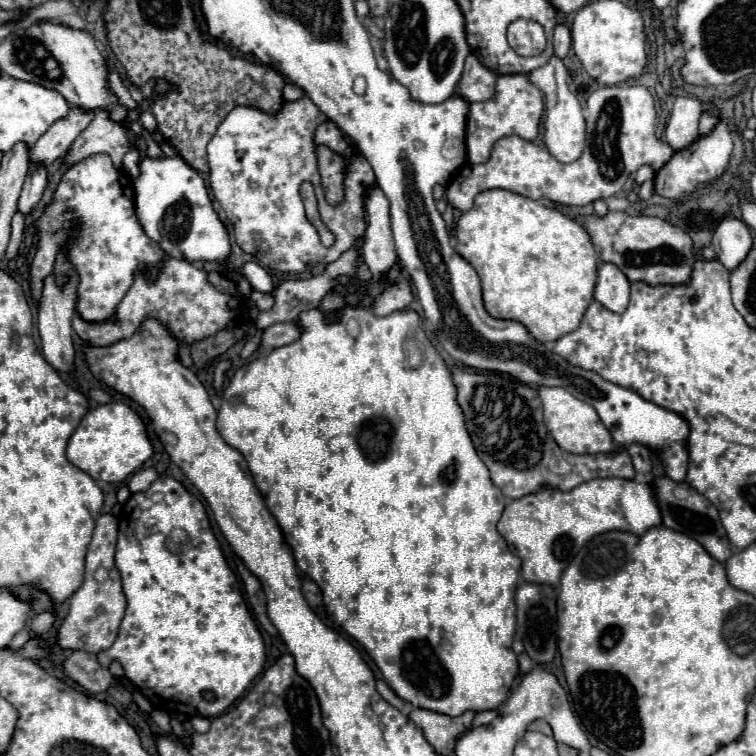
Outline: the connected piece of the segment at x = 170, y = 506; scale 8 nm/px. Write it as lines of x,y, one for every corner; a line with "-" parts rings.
161,476
157,478
145,492
137,492
131,494
131,498
123,504
123,512
119,516
119,540
117,540
117,552
115,552
115,564
117,570
121,572
121,580
123,580
123,592
127,596
127,610
125,610
125,618
121,622
119,628
119,636
113,642
111,648
101,650
97,654
97,660
103,666
109,666
113,660
117,660
123,666
125,678
129,678
133,682
133,686
153,704
153,708
163,710
163,712
177,712
177,714
187,714
187,716
205,716
205,718
215,718
221,712
225,712
237,698
241,698
241,694
247,690
247,686
255,680
264,670
265,665
265,644
263,638
259,634
259,628
255,624
255,620
251,618
249,608
245,606
245,600
241,596
241,592
235,588
235,574
231,572
219,542
215,540
211,528
209,528
209,520
205,514
203,504
189,494
177,480
173,480
171,476

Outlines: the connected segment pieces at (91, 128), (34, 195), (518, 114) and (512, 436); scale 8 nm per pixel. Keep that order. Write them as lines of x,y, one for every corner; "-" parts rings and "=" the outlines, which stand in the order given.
95,112
93,122
71,144
65,162
75,164
87,156
105,152
111,156
115,168
119,168
125,152
129,152
129,144
129,128
125,124
113,124
109,112
=
29,168
29,174
19,198
19,212
29,214
41,200
45,186
47,186
47,168
=
525,74
497,76
493,98
487,102
469,104
467,116
467,156
471,164
485,164
493,152
493,144
505,136
521,136
523,140
535,140
539,132
539,120
543,114
543,96
=
451,366
457,402
465,414
465,426
479,458
491,472
493,484
505,498
515,500
535,492
539,486
571,490
593,478
633,480
635,470
625,448
609,454
569,454
557,448
543,424
541,400
537,388
513,380
501,372
467,372

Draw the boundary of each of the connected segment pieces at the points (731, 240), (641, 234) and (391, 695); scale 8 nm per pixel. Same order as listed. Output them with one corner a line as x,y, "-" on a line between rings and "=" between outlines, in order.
725,216
725,220
721,220
713,232
713,248
717,260
731,270
753,248
753,236
745,222
735,216
=
607,212
605,216
581,216
581,222
599,248
601,262
615,264
631,282
685,284
693,268
693,242
681,228
657,216
631,216
627,212
=
377,680
377,692
379,692
379,694
381,694
389,704
393,704
395,708
399,708
399,710
403,708
403,700
399,700
397,694
395,694
395,692
393,692
393,690
383,682
383,680

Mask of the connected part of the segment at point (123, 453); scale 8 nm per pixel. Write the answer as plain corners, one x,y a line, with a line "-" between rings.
111,402
89,410
67,444
67,458
73,466
87,472
93,480
109,484
125,482
145,460
151,458
151,454
153,446
141,418
125,402

